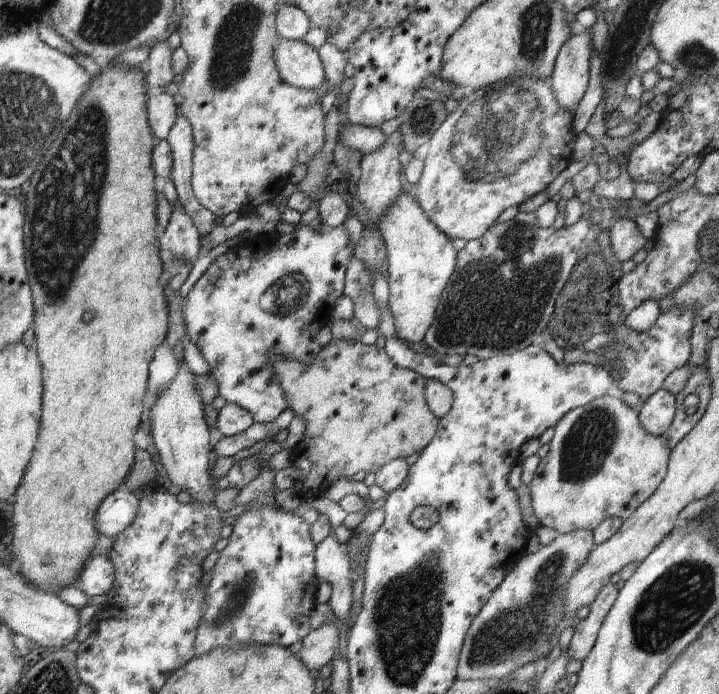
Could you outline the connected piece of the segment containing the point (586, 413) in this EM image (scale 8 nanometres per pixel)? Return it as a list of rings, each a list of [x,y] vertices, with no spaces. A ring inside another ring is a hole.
[[[606,395],[564,415],[554,427],[550,449],[537,467],[531,484],[532,508],[539,525],[554,529],[558,534],[576,529],[594,530],[603,520],[628,520],[634,511],[655,493],[667,473],[669,442],[666,435],[651,435],[638,418],[638,411],[629,407],[619,396]]]

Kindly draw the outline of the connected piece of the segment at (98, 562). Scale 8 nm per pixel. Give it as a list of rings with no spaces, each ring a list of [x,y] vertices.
[[[104,555],[92,556],[83,564],[74,586],[86,596],[102,596],[110,592],[115,583],[114,567]]]

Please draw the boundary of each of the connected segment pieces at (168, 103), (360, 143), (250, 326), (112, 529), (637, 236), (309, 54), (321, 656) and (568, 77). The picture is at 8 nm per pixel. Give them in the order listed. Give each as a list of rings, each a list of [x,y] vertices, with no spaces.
[[[159,91],[149,94],[147,119],[156,142],[166,140],[178,114],[178,98]]]
[[[353,125],[340,126],[339,138],[349,149],[357,150],[363,156],[379,149],[386,140],[386,135],[378,127]]]
[[[300,222],[295,226],[292,234],[282,235],[278,232],[257,235],[241,244],[237,249],[232,248],[228,254],[223,257],[216,257],[210,264],[209,268],[204,272],[201,278],[190,289],[190,292],[185,297],[186,303],[183,312],[185,322],[185,334],[200,350],[204,360],[208,363],[209,373],[214,376],[218,384],[219,394],[227,403],[236,403],[238,406],[247,410],[254,419],[254,423],[269,423],[275,421],[276,418],[287,409],[286,399],[284,398],[283,390],[280,383],[275,379],[275,375],[269,368],[267,358],[271,357],[272,353],[280,353],[285,359],[296,359],[303,363],[311,363],[313,358],[320,352],[321,345],[315,339],[315,334],[326,325],[330,325],[330,316],[334,310],[334,302],[343,294],[343,284],[345,272],[349,260],[354,256],[353,250],[355,246],[350,242],[346,234],[344,225],[332,228],[328,225],[321,224],[318,231],[305,227]]]
[[[125,487],[111,492],[94,514],[94,526],[104,536],[120,534],[136,516],[139,500]]]
[[[618,219],[609,231],[612,252],[620,262],[630,260],[638,250],[650,246],[650,241],[644,238],[636,223],[630,219]]]
[[[278,37],[273,57],[279,77],[296,88],[315,91],[327,80],[317,50],[303,40]]]
[[[334,621],[322,623],[319,628],[311,628],[302,639],[303,645],[297,656],[312,673],[311,670],[319,670],[338,654],[338,639]]]
[[[577,29],[562,45],[555,60],[551,83],[561,109],[573,113],[586,92],[593,51],[590,29]]]

